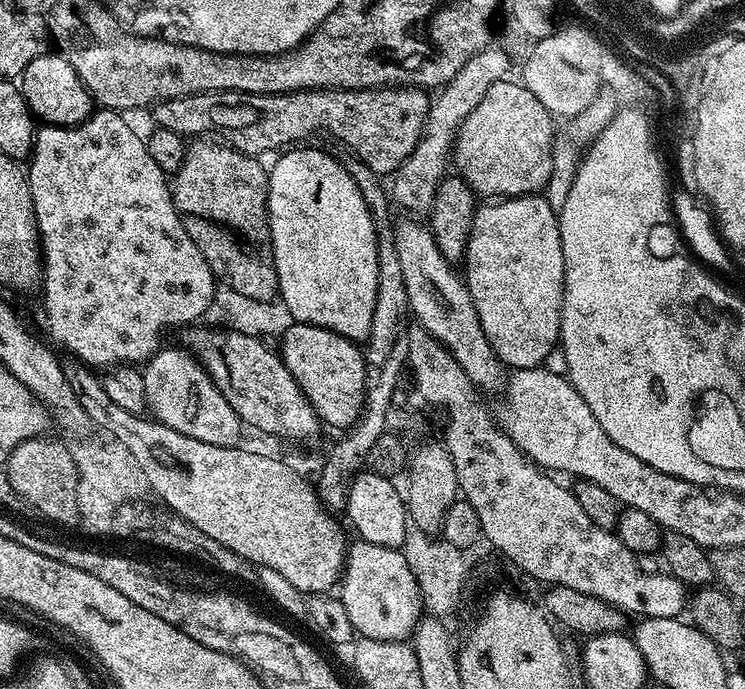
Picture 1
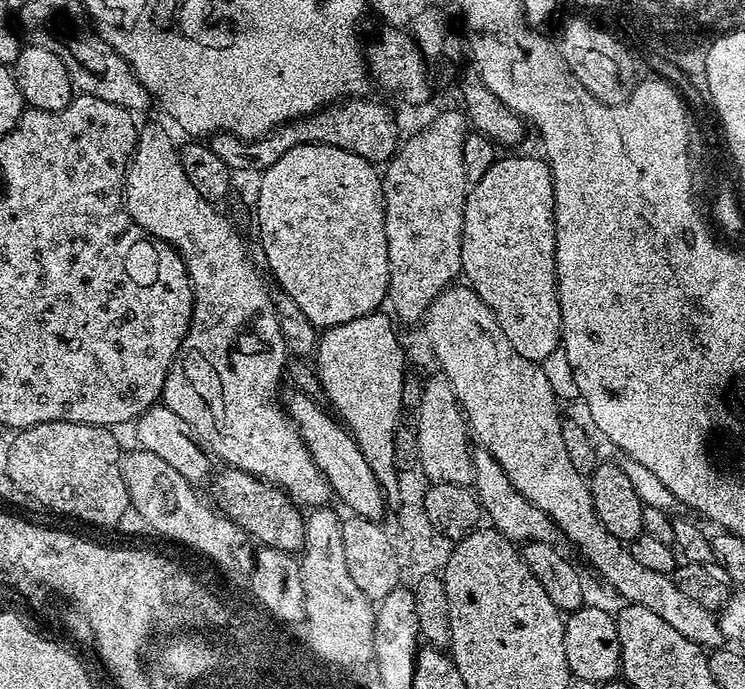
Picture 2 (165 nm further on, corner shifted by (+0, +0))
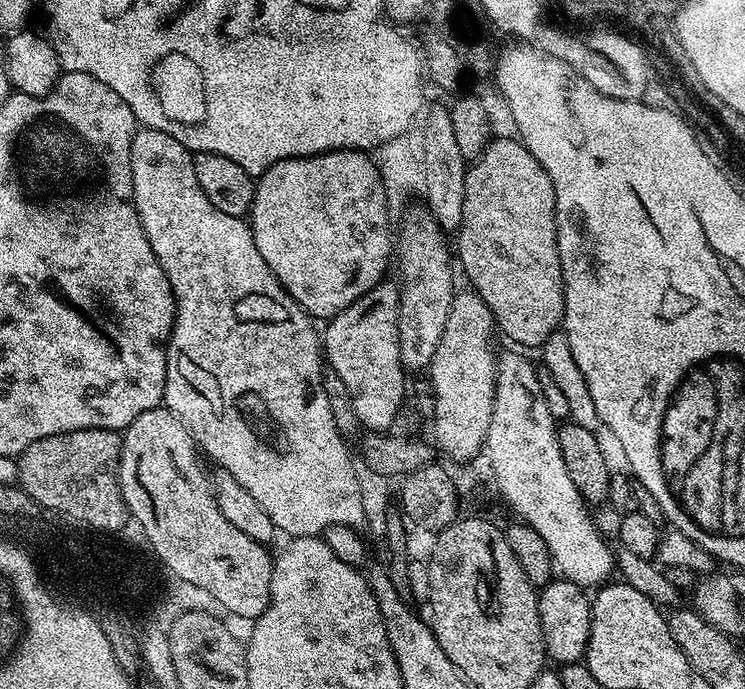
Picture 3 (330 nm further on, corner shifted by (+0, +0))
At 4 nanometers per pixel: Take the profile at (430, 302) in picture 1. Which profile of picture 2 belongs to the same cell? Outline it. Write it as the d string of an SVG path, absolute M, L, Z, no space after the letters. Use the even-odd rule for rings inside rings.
M449 286L434 298L432 305L426 310L422 321L424 336L440 363L439 371L450 382L454 394L458 398L460 408L464 411L473 437L480 439L479 447L496 459L498 466L510 478L514 490L522 494L538 510L547 514L558 529L561 537L565 536L580 551L580 556L588 560L588 564L613 588L620 592L621 601L638 606L646 606L653 614L658 614L662 622L674 626L682 638L690 638L698 647L715 650L725 647L726 641L717 613L706 610L706 606L698 606L687 594L682 594L678 586L674 586L671 575L643 569L634 562L629 549L621 540L614 538L598 522L598 514L594 510L594 498L588 489L585 476L578 474L570 463L570 454L566 454L566 445L562 443L562 426L564 420L560 416L561 401L557 400L554 390L550 390L550 382L546 382L543 367L537 361L522 358L514 346L510 346L510 338L502 334L502 326L498 326L498 318L478 298L478 294L470 287Z

